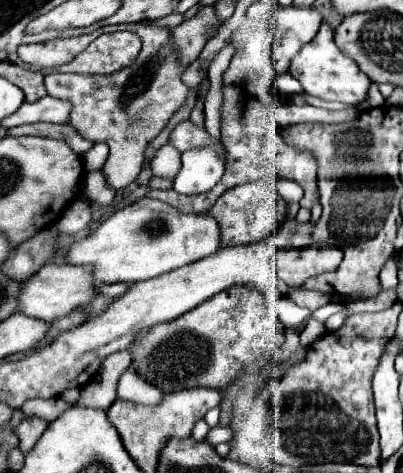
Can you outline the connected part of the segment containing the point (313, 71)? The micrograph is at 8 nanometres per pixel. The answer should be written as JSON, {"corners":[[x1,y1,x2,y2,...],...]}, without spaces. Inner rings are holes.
{"corners":[[323,22,317,36,305,44,299,54,291,60,291,74,301,82,301,86,305,88,307,94,311,96,319,96,323,100,337,100,337,102,343,102,343,104,353,104,357,106,359,102,363,102,367,98,367,92,369,92,369,86,371,86,371,80,369,76,365,76,365,72,361,72,357,68,357,62,351,60,349,56,345,56,337,46,335,46,335,40,333,40,333,28]]}

